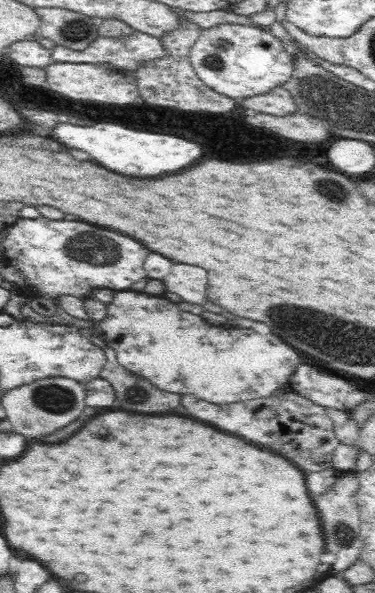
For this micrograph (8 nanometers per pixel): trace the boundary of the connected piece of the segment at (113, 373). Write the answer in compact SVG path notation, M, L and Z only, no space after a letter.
M105 348L103 353L105 367L99 378L105 379L115 389L115 403L119 403L119 407L127 407L127 411L143 411L143 415L155 415L157 409L171 411L171 407L179 403L179 395L167 395L167 391L155 389L137 375L129 375L127 369L119 367L115 350Z

